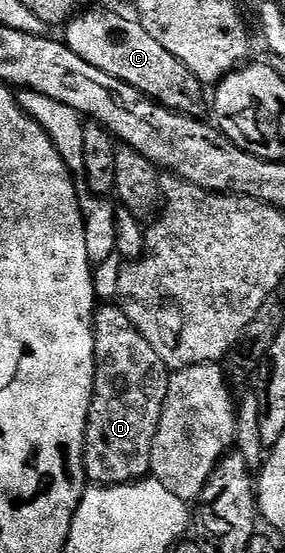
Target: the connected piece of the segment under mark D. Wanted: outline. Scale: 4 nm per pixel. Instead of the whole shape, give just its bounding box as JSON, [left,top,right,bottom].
[84,304,170,486]

